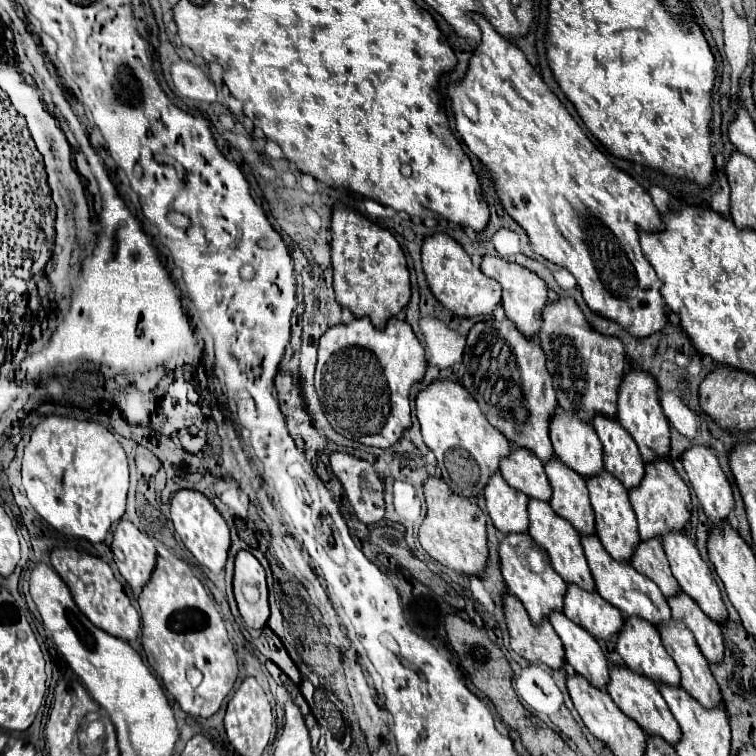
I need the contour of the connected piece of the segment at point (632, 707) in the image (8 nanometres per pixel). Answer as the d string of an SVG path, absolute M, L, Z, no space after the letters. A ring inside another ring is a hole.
M610 667L610 683L606 687L608 695L612 697L612 701L620 707L620 711L630 717L632 721L636 721L642 731L646 735L656 735L656 737L662 737L666 743L670 743L672 747L680 741L682 737L682 731L676 723L676 719L672 717L666 701L662 699L658 687L654 685L654 681L650 681L648 677L642 677L626 667Z

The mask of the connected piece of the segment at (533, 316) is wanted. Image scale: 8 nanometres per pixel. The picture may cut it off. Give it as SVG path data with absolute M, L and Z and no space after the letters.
M486 255L482 259L482 273L490 279L496 279L502 285L502 307L506 311L506 317L510 321L514 321L516 329L526 337L526 339L536 339L540 333L540 323L542 323L542 311L548 303L548 287L546 283L532 271L516 265L516 263L508 263L502 257L494 257L494 255Z

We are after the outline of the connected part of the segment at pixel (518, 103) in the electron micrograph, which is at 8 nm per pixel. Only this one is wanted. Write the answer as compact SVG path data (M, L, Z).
M474 13L474 21L482 29L482 43L470 59L464 81L450 85L448 93L452 97L456 129L468 149L492 173L502 207L526 231L534 253L568 269L576 277L590 311L618 323L636 339L662 331L668 319L660 295L662 281L656 277L654 267L644 259L638 243L638 229L648 233L664 231L662 217L654 207L652 197L596 149L514 43L504 41L482 15Z

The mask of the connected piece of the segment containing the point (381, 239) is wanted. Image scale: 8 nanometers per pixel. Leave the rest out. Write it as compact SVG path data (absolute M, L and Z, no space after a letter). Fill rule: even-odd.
M336 207L332 213L332 267L334 293L342 307L348 307L356 319L368 317L382 329L410 301L410 273L406 257L394 235L348 207Z

